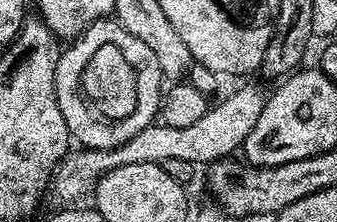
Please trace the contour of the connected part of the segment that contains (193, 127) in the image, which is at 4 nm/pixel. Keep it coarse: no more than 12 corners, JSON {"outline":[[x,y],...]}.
{"outline":[[240,86],[187,128],[153,124],[118,148],[76,148],[51,193],[72,204],[122,164],[211,164],[243,147],[265,91]]}

